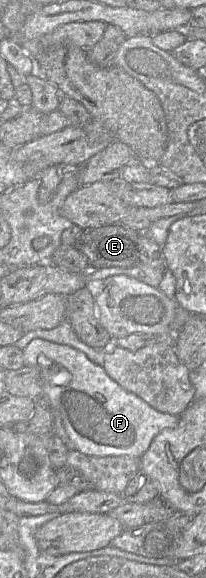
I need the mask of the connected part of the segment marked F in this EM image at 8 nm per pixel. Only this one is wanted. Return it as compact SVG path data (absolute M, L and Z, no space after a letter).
M36 338L26 346L23 353L24 366L40 368L42 398L52 412L61 417L73 445L72 450L88 456L141 457L157 434L164 429L175 428L179 423L179 416L152 408L136 394L121 387L102 366L95 364L83 352L71 346Z

